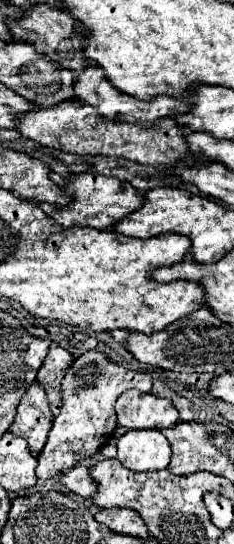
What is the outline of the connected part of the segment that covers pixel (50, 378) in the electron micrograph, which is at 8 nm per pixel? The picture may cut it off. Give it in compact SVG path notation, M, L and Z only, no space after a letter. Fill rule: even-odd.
M52 343L50 353L46 357L46 363L38 371L38 383L42 383L42 387L46 389L48 399L50 399L50 409L54 413L58 413L60 407L62 407L60 383L62 383L66 371L68 371L68 367L72 365L72 361L74 361L74 357L66 349Z

